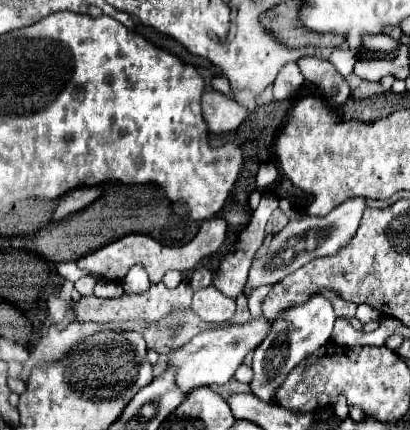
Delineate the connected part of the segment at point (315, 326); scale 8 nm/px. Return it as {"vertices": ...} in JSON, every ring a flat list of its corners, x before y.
{"vertices":[[314,293,312,297,308,297,306,303,288,307,282,313,278,313,278,317,272,321,266,339,254,349,254,379,250,383,252,393,262,401,272,403,274,391,278,389,278,385,282,385,284,377,294,369,294,365,298,365,306,355,314,353,320,345,330,341,334,321,334,307,322,293]]}

